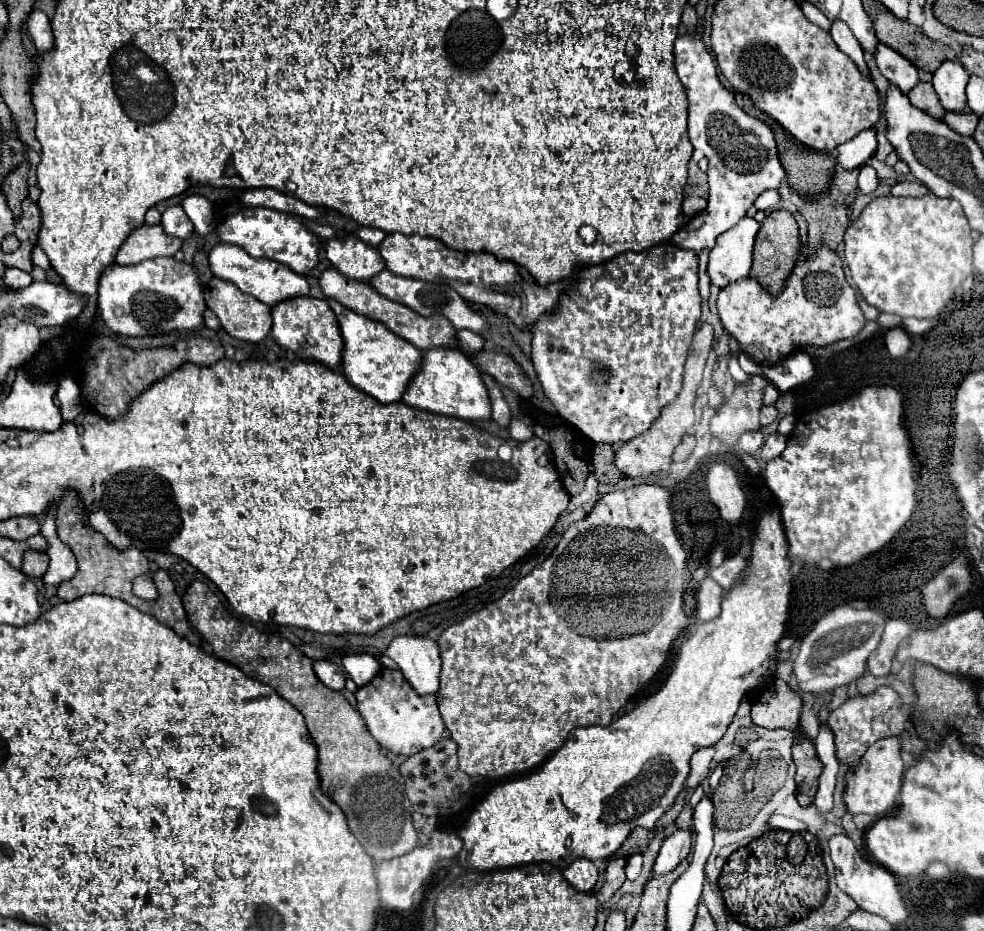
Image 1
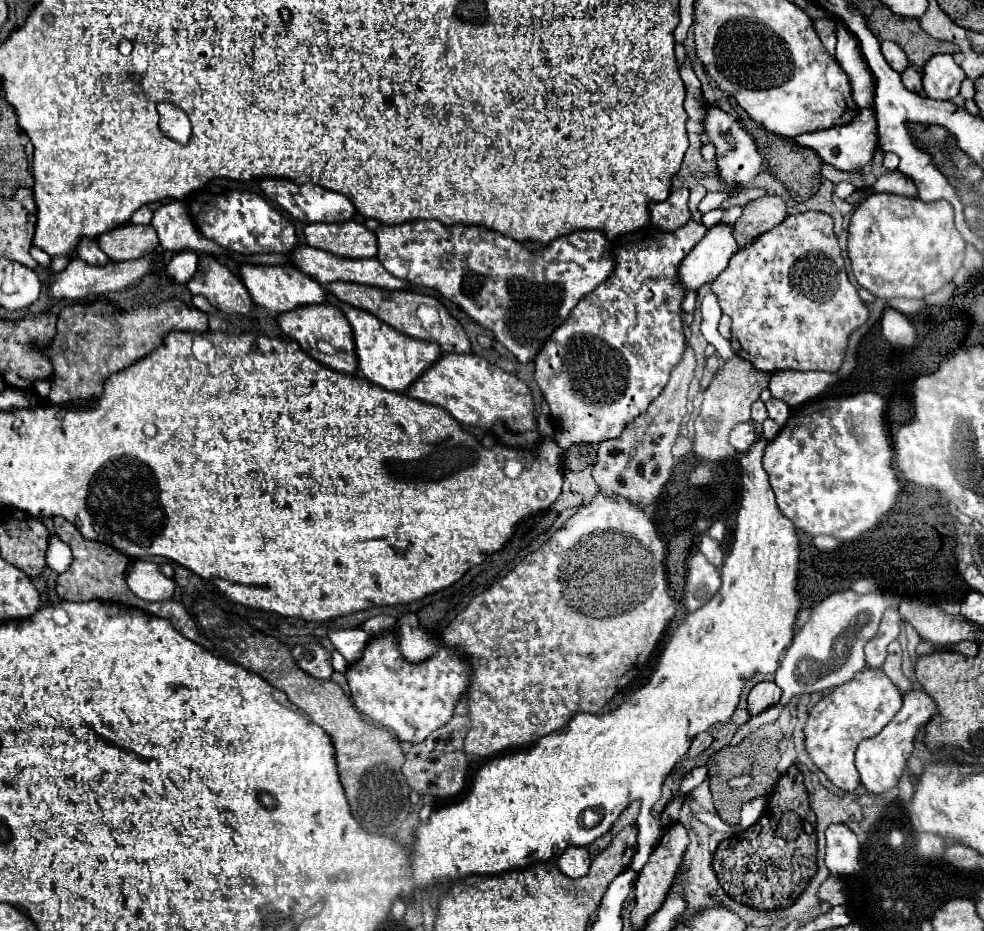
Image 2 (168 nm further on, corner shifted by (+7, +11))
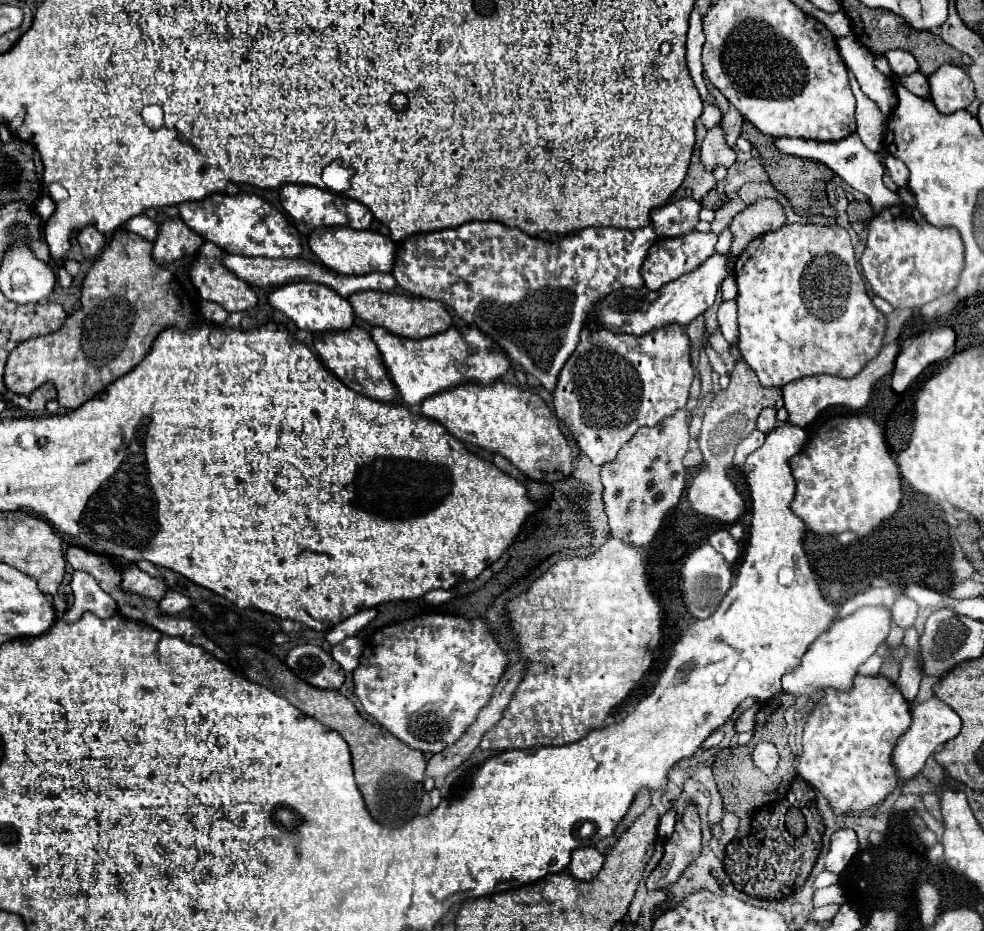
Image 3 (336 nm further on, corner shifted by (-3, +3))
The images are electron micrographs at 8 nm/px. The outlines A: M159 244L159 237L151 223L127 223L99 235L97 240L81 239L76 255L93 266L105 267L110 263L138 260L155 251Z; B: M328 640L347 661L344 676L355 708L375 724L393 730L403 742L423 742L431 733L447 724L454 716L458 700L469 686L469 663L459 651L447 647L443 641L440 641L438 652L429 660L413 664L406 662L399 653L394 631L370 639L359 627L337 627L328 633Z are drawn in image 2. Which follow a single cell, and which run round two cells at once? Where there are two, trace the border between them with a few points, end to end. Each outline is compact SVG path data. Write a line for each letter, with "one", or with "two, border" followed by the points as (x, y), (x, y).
A: two, border (96, 240), (98, 246), (113, 262)
B: two, border (370, 639), (359, 658), (348, 665)

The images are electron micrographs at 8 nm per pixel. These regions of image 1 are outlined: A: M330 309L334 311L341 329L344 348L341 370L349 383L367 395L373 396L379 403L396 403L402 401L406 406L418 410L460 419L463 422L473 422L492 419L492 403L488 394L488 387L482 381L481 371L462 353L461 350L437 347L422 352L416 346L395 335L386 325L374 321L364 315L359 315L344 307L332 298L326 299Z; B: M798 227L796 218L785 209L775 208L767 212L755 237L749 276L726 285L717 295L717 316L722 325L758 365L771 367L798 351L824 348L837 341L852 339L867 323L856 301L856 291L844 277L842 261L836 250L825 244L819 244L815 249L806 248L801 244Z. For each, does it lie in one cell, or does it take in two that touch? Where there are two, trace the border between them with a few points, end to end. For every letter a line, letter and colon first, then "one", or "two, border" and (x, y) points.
A: two, border (423, 352), (421, 366), (407, 384), (401, 397), (402, 400)
B: two, border (800, 243), (791, 269), (781, 288), (776, 293), (768, 290), (755, 277), (749, 276)

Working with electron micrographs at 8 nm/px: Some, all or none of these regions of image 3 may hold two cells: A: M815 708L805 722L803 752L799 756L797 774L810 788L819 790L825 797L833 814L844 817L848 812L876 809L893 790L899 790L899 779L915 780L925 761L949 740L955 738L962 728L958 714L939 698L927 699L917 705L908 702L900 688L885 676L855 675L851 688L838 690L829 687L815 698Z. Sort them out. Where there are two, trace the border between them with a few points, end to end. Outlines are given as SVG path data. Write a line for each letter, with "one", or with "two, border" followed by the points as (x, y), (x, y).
A: two, border (911, 705), (909, 727), (895, 742), (891, 756), (896, 773), (900, 778)

